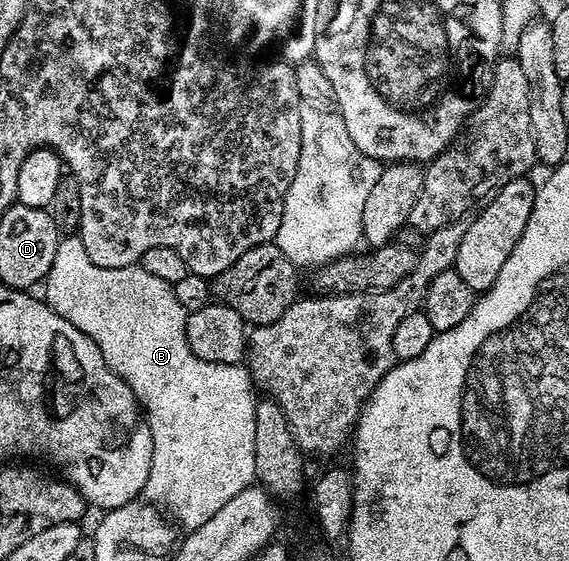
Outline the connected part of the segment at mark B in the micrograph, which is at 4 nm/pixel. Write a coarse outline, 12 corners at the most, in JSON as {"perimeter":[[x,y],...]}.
{"perimeter":[[61,238],[43,298],[150,429],[143,498],[198,529],[253,486],[247,366],[173,284]]}

